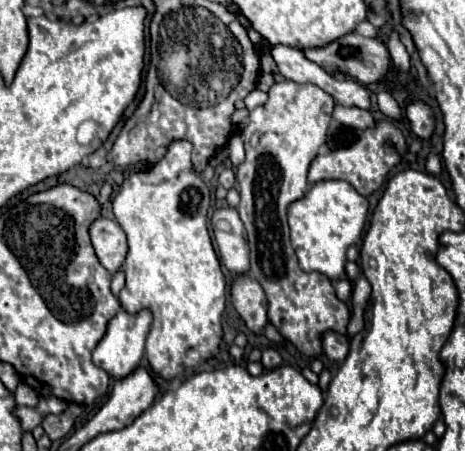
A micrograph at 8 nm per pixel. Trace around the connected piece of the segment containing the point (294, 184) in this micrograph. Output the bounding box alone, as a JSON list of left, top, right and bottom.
[236,80,350,358]

